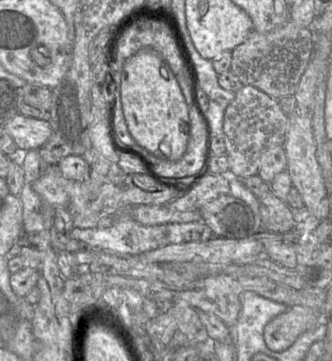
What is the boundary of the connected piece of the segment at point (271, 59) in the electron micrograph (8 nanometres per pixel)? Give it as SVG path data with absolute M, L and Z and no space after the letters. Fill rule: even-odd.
M289 20L267 33L252 34L231 51L231 71L244 85L251 85L274 99L294 95L313 56L313 32Z

